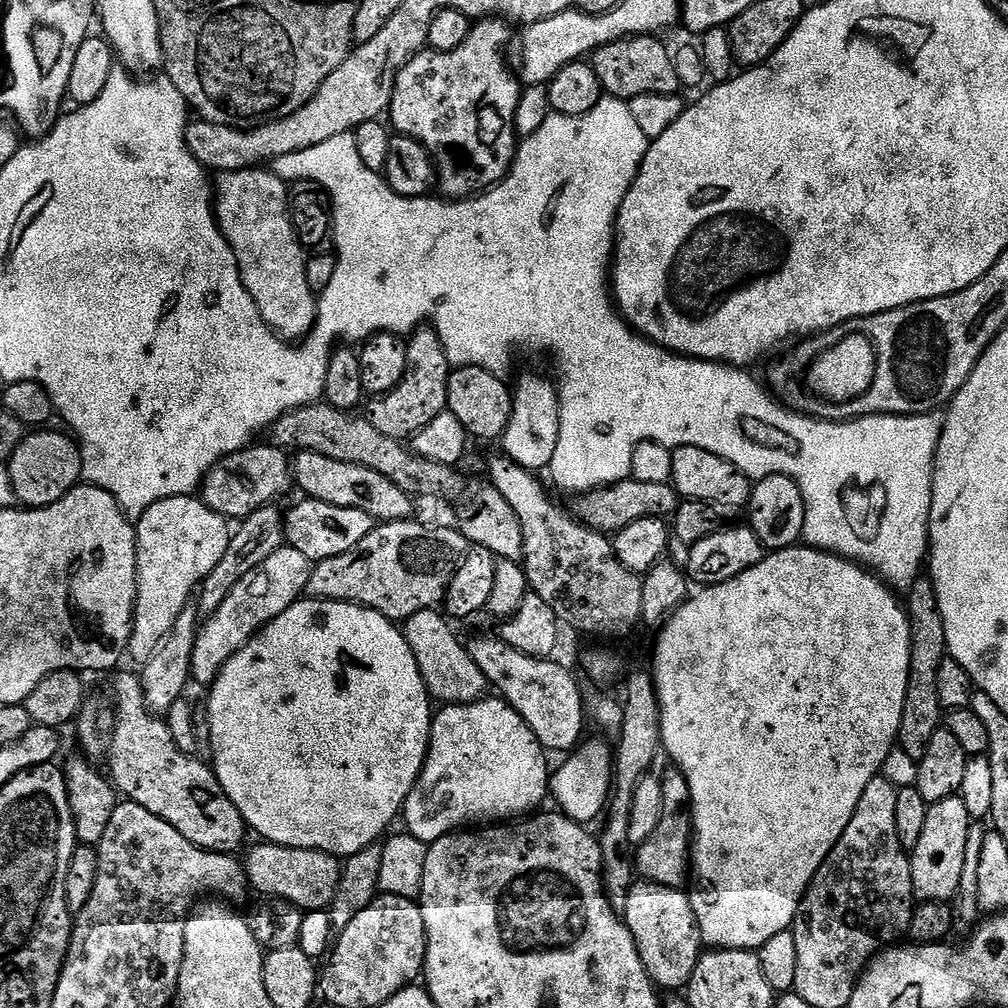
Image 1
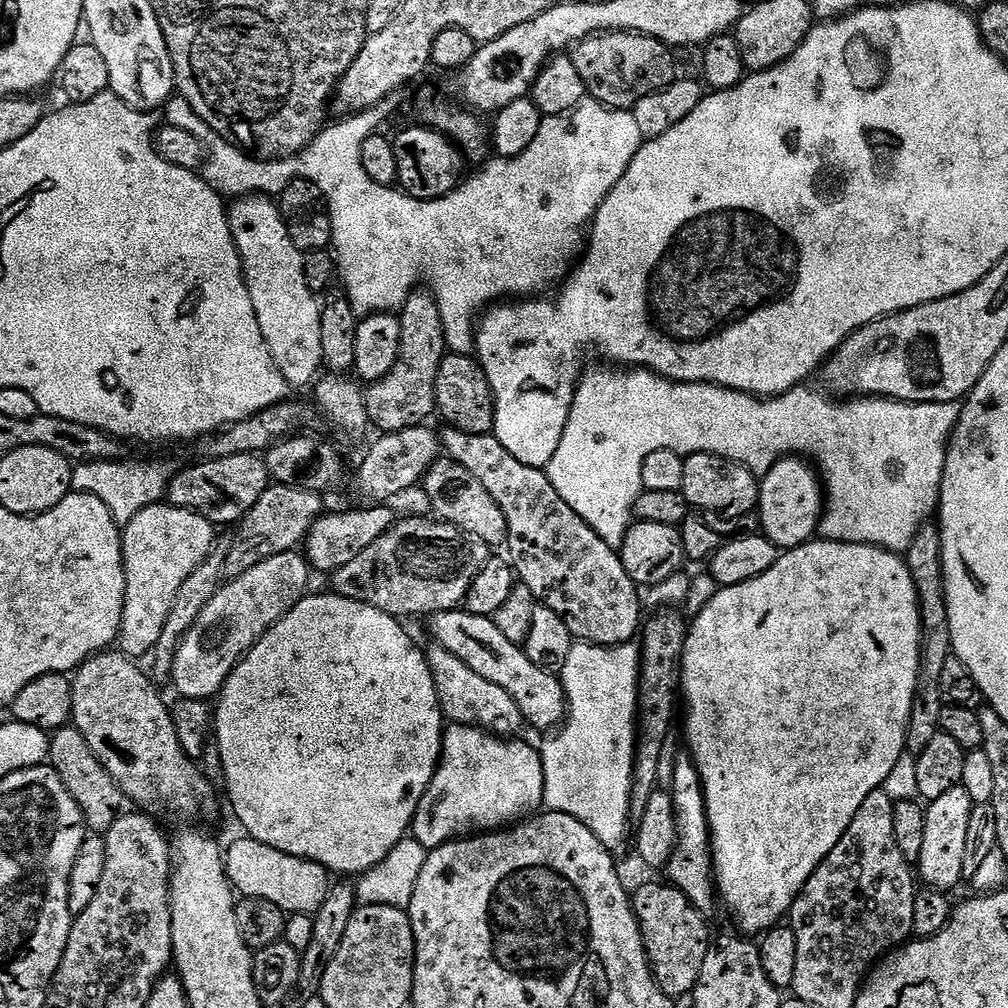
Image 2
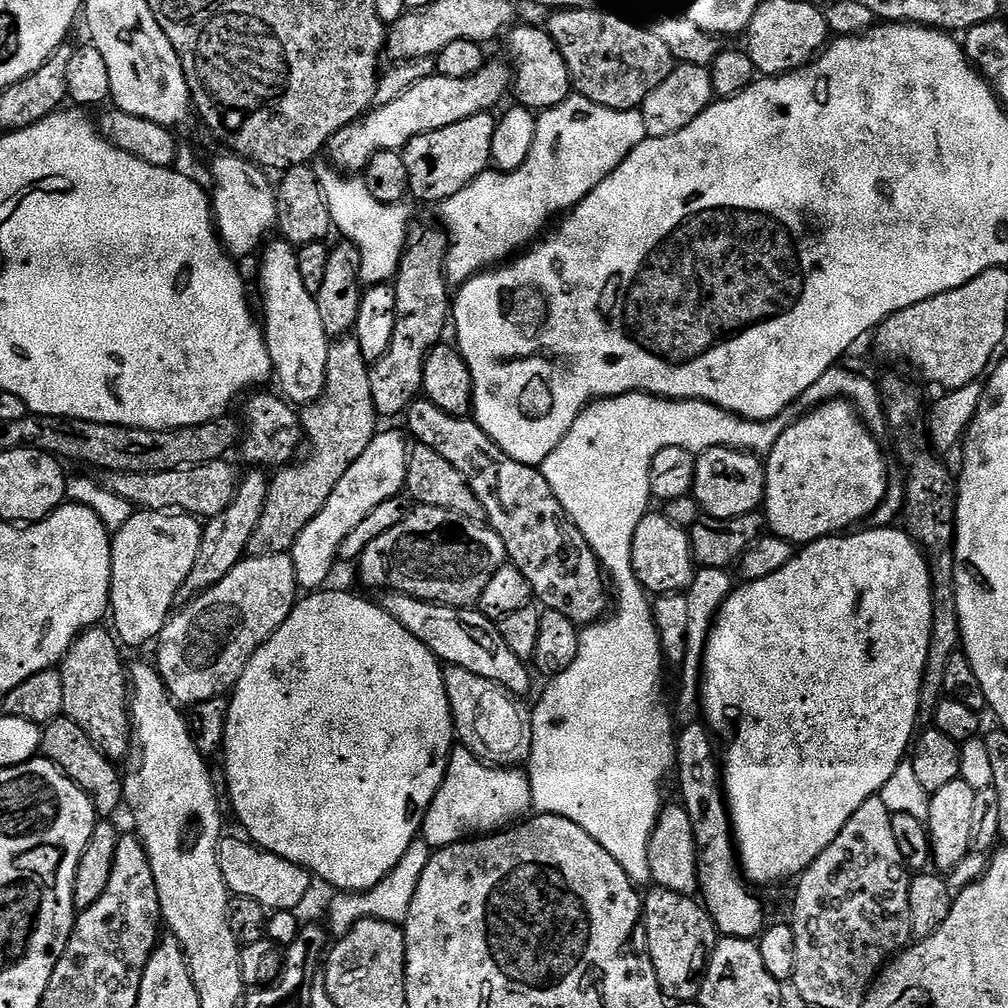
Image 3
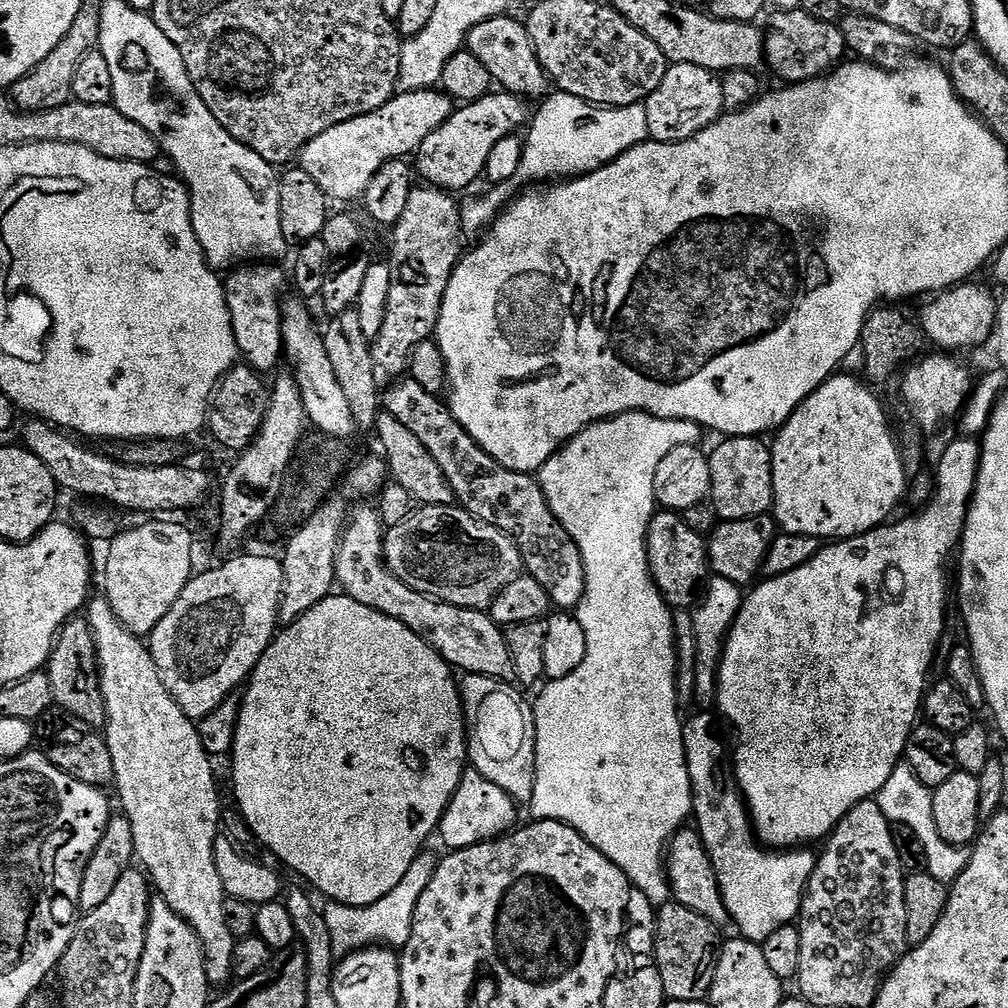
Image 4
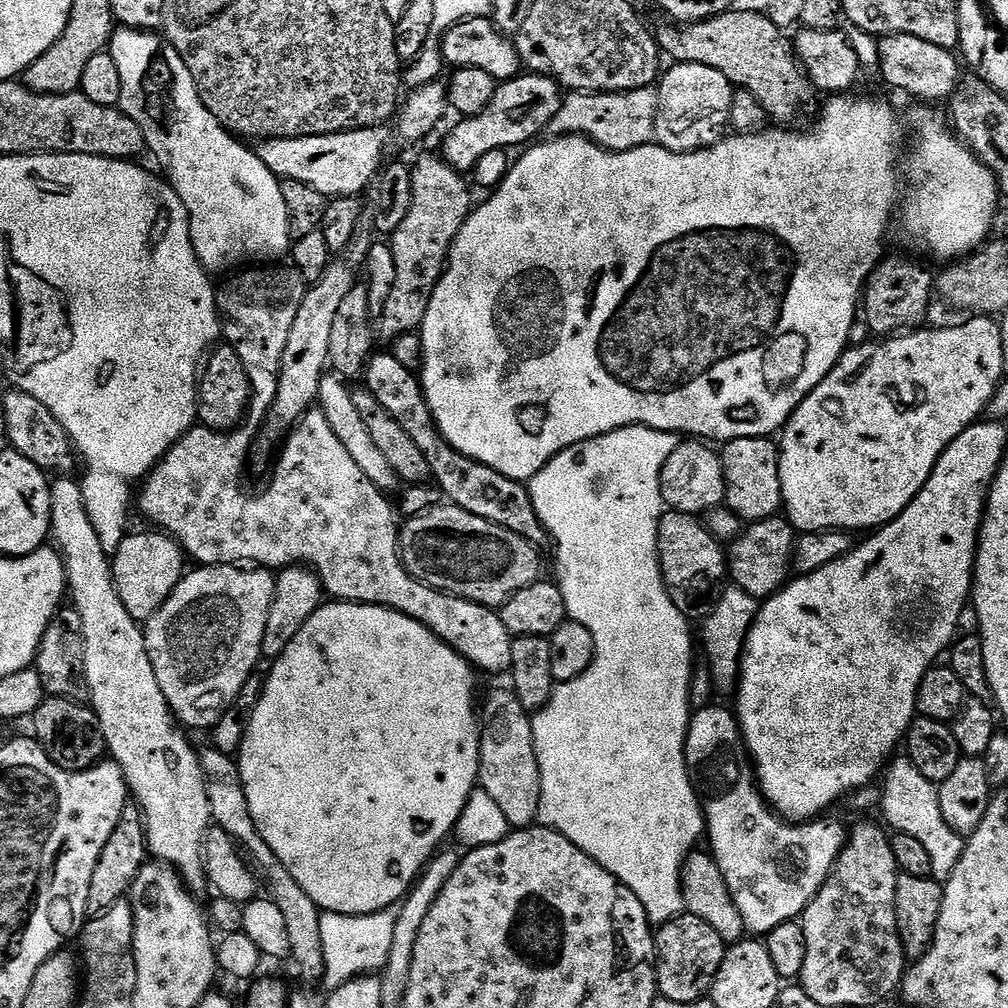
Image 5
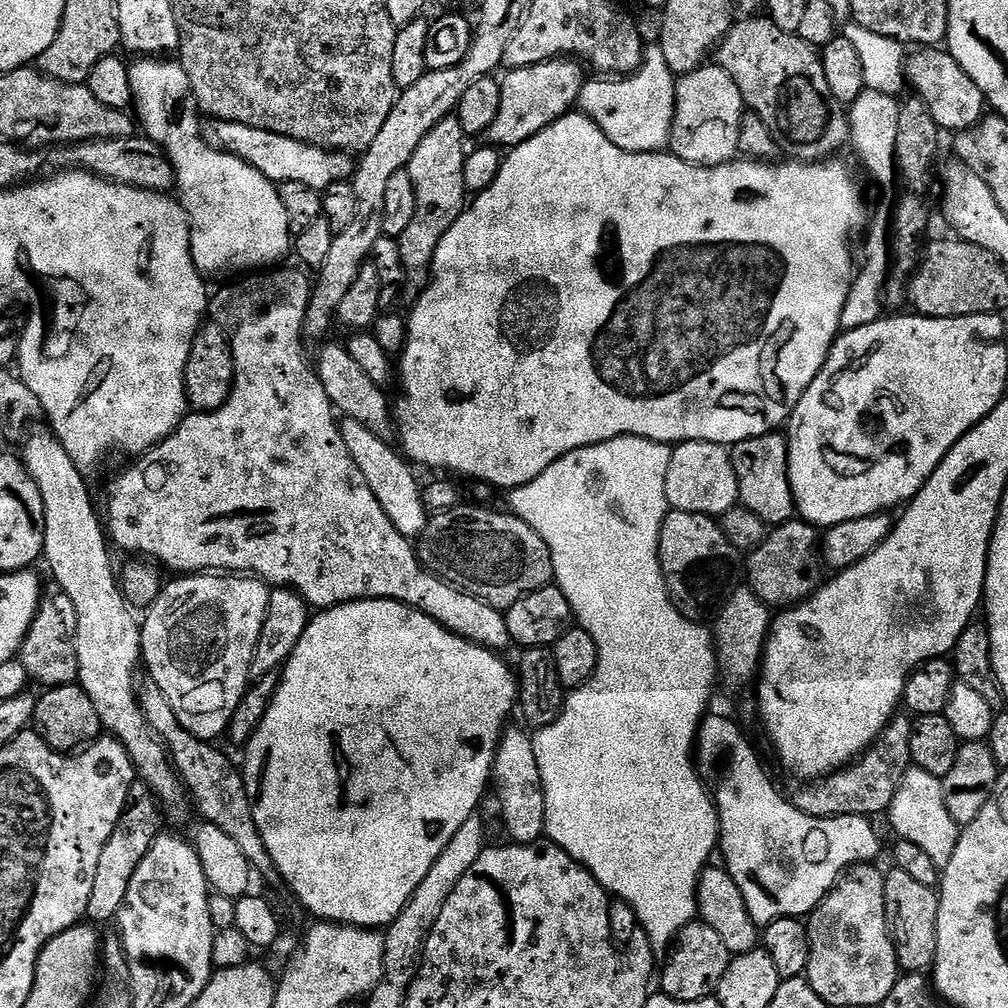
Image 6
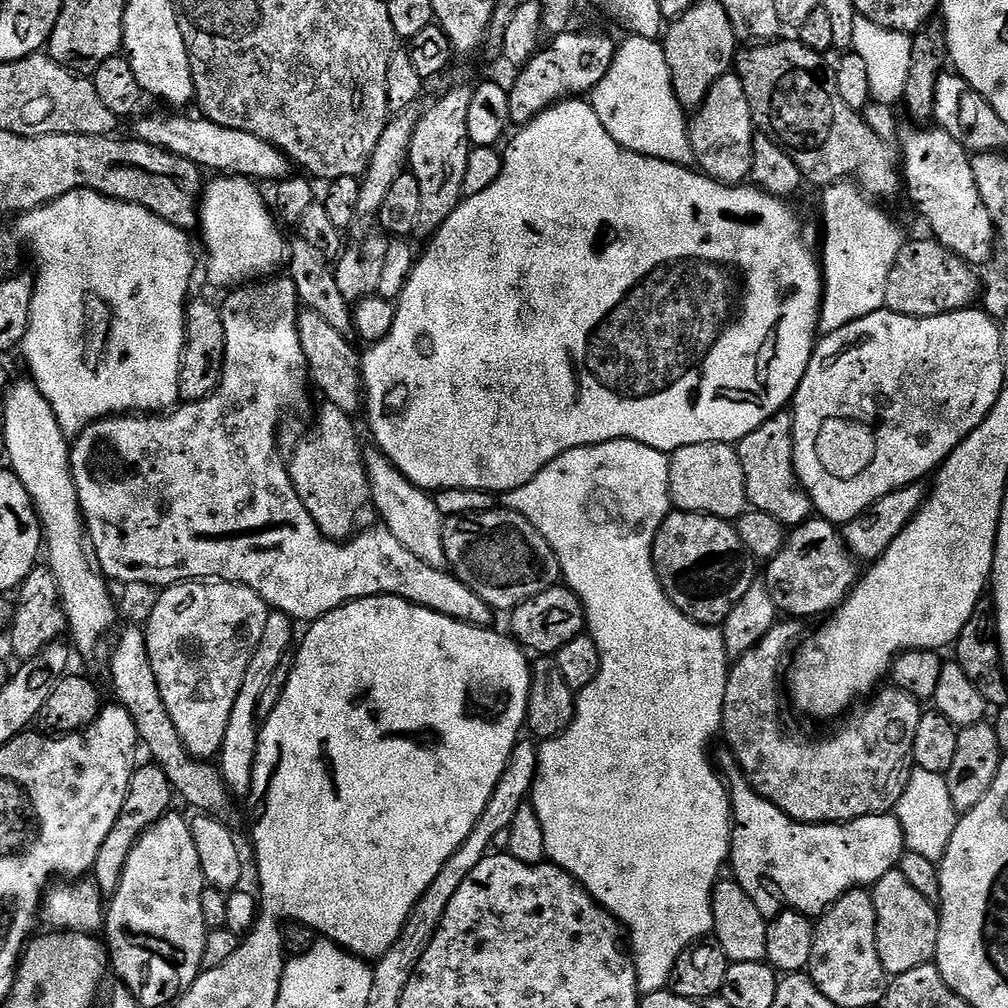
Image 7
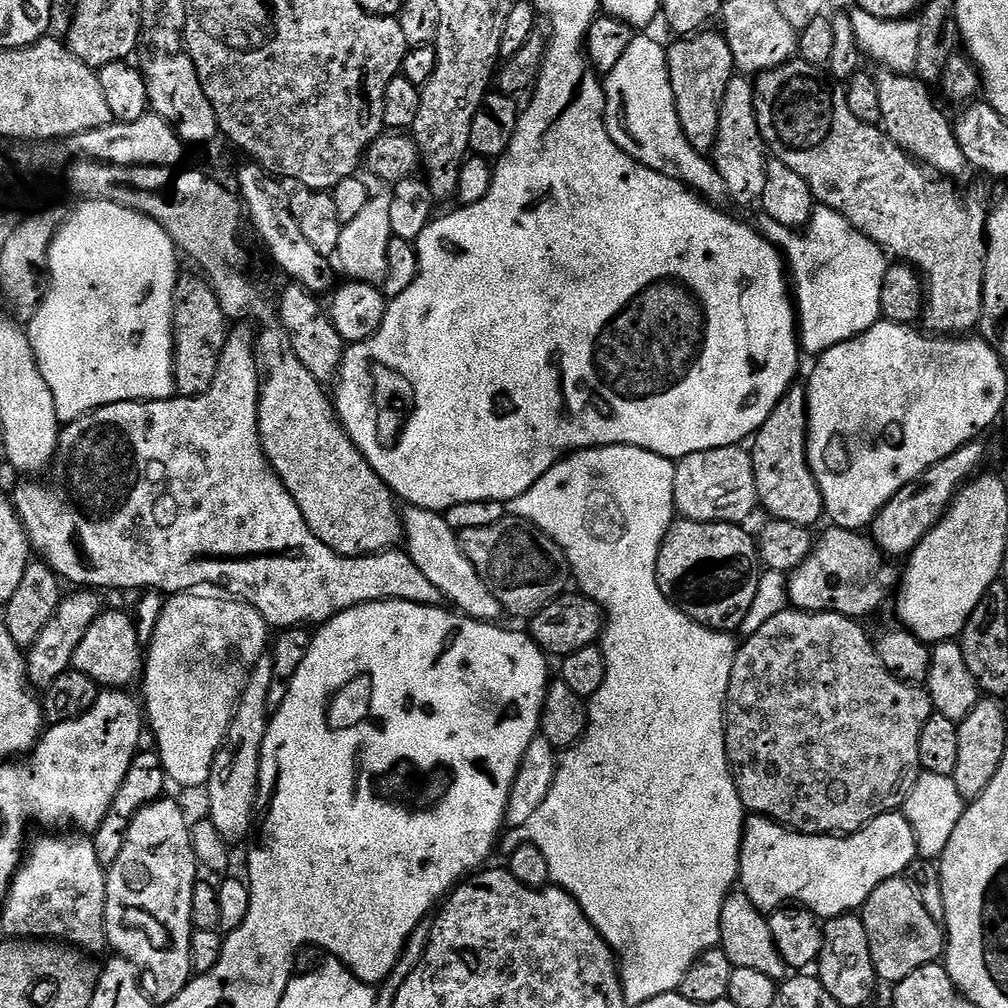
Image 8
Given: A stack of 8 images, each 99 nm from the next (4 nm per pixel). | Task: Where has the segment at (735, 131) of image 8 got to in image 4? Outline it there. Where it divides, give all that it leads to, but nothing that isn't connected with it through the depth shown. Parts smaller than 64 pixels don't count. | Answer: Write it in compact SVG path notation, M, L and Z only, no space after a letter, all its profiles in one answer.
M672 64L661 85L643 103L649 137L658 144L679 144L709 128L724 112L720 82L717 73L702 66Z

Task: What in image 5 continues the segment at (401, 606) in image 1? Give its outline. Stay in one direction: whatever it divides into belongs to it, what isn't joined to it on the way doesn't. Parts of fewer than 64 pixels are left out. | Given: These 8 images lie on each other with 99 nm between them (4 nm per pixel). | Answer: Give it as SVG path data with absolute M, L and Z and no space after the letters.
M441 502L421 516L405 519L399 542L404 568L418 582L493 610L542 576L537 545L451 502Z

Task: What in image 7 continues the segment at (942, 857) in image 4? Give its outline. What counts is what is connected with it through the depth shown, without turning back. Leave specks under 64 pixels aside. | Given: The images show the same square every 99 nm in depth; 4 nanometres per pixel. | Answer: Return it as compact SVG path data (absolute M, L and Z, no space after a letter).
M913 767L912 777L910 782L906 782L906 790L902 790L902 798L896 804L894 815L902 826L905 849L939 862L946 854L946 846L950 846L950 838L954 838L958 819L954 802L950 799L947 775L939 776L931 770Z

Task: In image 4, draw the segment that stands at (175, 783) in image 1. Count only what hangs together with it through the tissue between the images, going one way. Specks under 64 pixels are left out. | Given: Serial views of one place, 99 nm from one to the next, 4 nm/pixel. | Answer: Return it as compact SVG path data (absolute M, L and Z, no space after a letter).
M73 618L60 629L60 635L56 637L52 646L52 654L48 657L46 671L50 678L50 686L54 690L55 707L74 714L74 718L82 718L82 722L91 724L97 730L105 727L108 715L104 705L104 695L100 689L100 667L96 665L96 639L87 619Z

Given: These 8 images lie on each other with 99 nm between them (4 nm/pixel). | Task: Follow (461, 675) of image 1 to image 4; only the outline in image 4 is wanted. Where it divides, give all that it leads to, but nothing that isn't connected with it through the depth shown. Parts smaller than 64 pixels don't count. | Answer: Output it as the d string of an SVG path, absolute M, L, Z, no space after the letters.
M468 674L459 681L460 701L464 707L464 728L468 732L468 760L471 767L482 778L490 778L494 786L506 790L517 805L529 803L534 794L536 781L536 720L532 716L532 708L515 692L511 683L495 680L482 674Z

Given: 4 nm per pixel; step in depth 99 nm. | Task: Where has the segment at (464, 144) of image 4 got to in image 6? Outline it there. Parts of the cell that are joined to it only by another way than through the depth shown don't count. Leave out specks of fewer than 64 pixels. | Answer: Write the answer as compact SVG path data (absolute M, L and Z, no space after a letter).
M557 58L505 71L500 80L502 106L498 106L498 118L494 118L487 130L487 143L500 150L517 148L522 142L534 138L534 134L546 130L546 126L558 118L567 116L580 103L586 83L583 71L585 69L572 58Z

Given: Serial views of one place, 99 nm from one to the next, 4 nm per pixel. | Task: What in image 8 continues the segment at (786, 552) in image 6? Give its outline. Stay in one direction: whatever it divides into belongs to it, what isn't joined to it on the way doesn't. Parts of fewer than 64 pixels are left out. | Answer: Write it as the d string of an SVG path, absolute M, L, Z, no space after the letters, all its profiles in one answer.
M828 526L828 529L824 532L824 537L817 539L812 546L812 553L806 557L801 564L794 569L793 572L787 573L788 589L787 589L787 603L791 607L799 608L802 612L833 612L834 614L842 614L843 616L849 616L851 620L860 620L868 616L871 612L876 612L884 603L891 601L893 599L894 593L897 591L898 585L900 583L900 578L902 575L901 569L899 567L895 568L893 561L889 557L884 555L884 552L879 548L879 546L874 543L871 535L865 534L860 530L853 530L850 528L838 528L835 526Z

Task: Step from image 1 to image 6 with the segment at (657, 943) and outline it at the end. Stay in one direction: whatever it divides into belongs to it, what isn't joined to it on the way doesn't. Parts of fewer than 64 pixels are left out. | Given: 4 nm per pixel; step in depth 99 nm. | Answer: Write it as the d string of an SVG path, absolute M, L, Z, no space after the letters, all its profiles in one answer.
M703 922L688 924L672 941L666 955L668 961L664 964L664 973L660 972L658 976L659 991L682 1002L709 999L715 993L718 982L722 982L722 974L726 974L726 966L733 958L726 950L722 937Z

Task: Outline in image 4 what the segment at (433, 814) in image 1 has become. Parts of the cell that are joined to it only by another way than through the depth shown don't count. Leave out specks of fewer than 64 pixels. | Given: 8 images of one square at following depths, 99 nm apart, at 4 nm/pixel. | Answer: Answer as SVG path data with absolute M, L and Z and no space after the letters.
M474 770L465 771L458 782L458 790L454 790L454 798L446 806L440 819L438 836L444 839L445 849L469 848L475 844L485 844L487 840L497 839L515 829L518 805L499 786L494 786L490 778L482 778Z

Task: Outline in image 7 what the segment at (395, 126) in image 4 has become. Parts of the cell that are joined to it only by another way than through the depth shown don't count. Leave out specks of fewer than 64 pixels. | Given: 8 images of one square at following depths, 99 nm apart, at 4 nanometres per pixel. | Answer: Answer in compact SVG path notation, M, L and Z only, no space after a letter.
M184 114L172 115L176 116L148 116L145 120L137 119L135 139L165 148L168 152L194 162L201 170L209 168L212 174L243 176L253 182L279 182L293 171L293 161L288 159L285 152L254 134L246 134L246 130L230 130L203 118L187 120L186 117L180 116Z

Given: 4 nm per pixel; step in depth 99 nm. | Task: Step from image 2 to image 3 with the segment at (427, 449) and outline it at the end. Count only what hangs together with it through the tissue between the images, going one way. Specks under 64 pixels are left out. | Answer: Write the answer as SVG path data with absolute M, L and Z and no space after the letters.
M377 431L370 446L366 446L366 451L359 456L358 462L354 462L354 466L342 474L338 486L334 486L334 494L326 498L326 506L322 506L306 530L298 534L290 553L297 589L308 594L323 589L332 567L338 564L340 547L342 542L346 542L347 536L357 529L370 510L375 510L381 502L397 499L405 491L410 444L405 433L401 432Z

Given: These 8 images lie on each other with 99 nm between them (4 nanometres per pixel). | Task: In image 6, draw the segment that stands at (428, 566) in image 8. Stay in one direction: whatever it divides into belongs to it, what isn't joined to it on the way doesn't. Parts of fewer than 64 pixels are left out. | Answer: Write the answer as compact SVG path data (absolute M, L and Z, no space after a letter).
M344 418L339 421L339 425L342 442L346 442L346 450L350 450L350 458L354 458L358 470L362 470L362 478L366 478L366 486L374 490L374 498L378 498L382 510L386 510L386 518L394 522L394 526L403 536L419 537L429 522L430 513L424 506L421 481L416 481L409 461L395 447L392 449L387 444L389 442L387 439L375 436L370 430L366 430L362 422Z

